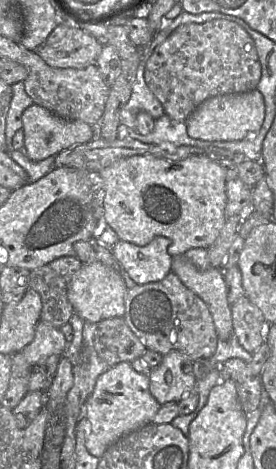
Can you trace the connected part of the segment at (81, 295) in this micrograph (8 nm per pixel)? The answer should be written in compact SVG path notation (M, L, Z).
M101 262L82 264L72 276L67 297L73 310L84 322L98 323L102 320L123 317L128 289L120 273Z

